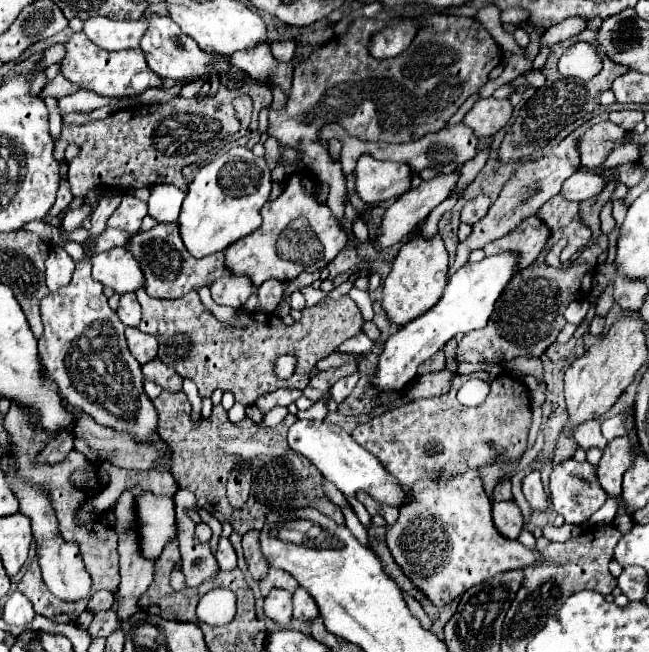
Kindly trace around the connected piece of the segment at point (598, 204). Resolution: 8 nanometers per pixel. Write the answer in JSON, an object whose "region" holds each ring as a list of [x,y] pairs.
{"region":[[[610,179],[602,189],[602,193],[580,203],[580,219],[592,230],[591,241],[594,241],[600,233],[600,209],[610,200],[614,189],[616,189],[616,179]]]}

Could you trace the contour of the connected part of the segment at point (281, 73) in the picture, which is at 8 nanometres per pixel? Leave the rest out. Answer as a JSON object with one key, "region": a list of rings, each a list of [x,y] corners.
{"region":[[[268,43],[258,45],[256,49],[250,51],[236,51],[230,57],[230,63],[234,63],[236,67],[248,71],[254,79],[262,79],[268,81],[272,85],[276,85],[278,89],[284,89],[284,93],[288,95],[292,89],[292,65],[278,61]]]}

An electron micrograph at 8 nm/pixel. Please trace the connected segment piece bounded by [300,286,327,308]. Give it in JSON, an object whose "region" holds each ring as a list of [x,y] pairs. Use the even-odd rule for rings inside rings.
{"region":[[[311,286],[303,287],[303,288],[301,288],[300,291],[306,300],[305,308],[315,305],[322,299],[325,299],[327,296],[327,294],[324,293],[322,290],[314,289]]]}

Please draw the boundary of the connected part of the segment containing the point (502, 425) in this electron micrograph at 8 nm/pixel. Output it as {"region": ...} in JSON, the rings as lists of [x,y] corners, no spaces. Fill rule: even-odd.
{"region":[[[486,371],[456,375],[448,393],[410,401],[372,417],[364,425],[358,425],[352,431],[354,441],[376,455],[400,483],[422,481],[424,477],[428,477],[428,473],[444,475],[444,481],[448,481],[450,477],[454,477],[454,473],[460,475],[468,469],[482,469],[494,463],[506,465],[508,461],[508,471],[504,471],[504,475],[500,475],[494,485],[494,501],[512,499],[510,473],[516,471],[520,457],[526,451],[532,415],[528,389],[520,377],[502,373],[490,381],[490,395],[482,405],[466,407],[456,399],[456,393],[462,383],[474,377],[490,381],[490,375]]]}

